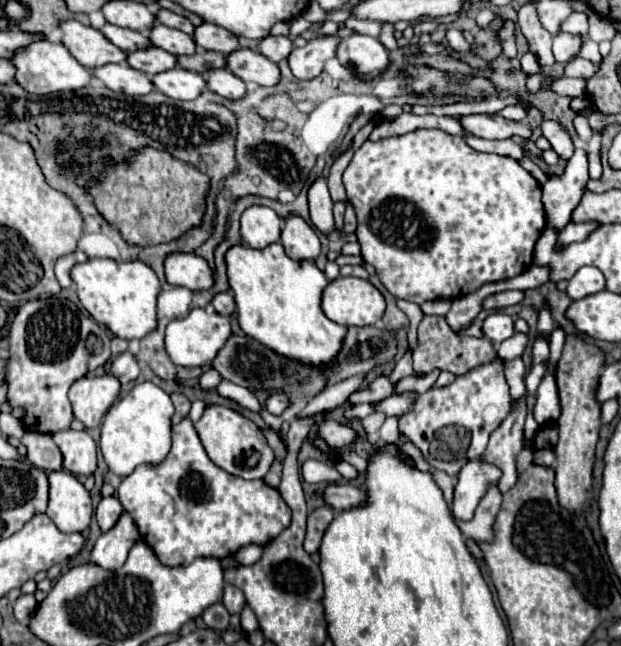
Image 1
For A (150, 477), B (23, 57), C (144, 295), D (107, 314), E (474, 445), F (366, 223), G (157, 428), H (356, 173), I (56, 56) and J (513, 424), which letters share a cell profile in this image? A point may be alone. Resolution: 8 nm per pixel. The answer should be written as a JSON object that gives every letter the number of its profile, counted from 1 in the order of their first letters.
{"A":1,"B":2,"C":3,"D":3,"E":4,"F":5,"G":6,"H":5,"I":2,"J":7}

